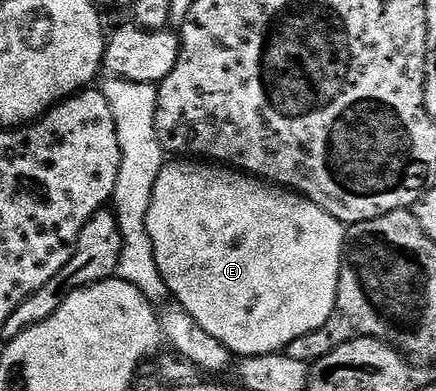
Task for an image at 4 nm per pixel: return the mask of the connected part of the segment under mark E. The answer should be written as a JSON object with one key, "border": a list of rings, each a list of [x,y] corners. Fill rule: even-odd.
{"border":[[[209,161],[169,162],[162,166],[157,178],[151,209],[147,213],[147,233],[151,233],[151,241],[155,245],[155,261],[159,265],[163,281],[169,287],[170,296],[183,309],[187,309],[187,313],[191,313],[191,317],[195,317],[195,321],[199,321],[199,325],[203,325],[203,329],[211,333],[211,337],[219,337],[219,341],[223,341],[223,345],[227,345],[227,349],[237,357],[281,353],[288,348],[291,341],[320,332],[322,325],[332,317],[337,305],[341,252],[345,249],[346,228],[343,224],[305,196],[240,169],[228,165],[214,165]]]}

